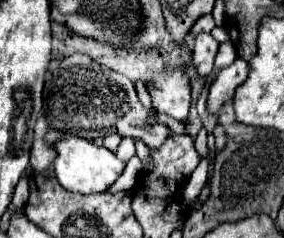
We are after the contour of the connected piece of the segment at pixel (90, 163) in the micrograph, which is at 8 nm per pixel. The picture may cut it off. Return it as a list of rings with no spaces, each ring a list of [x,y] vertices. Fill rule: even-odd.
[[[70,136],[70,138],[56,142],[54,146],[56,146],[56,152],[58,152],[58,158],[54,160],[56,178],[66,190],[80,192],[80,194],[106,192],[118,180],[118,176],[124,170],[124,162],[118,160],[114,152],[110,152],[104,146],[96,146],[94,142]]]

